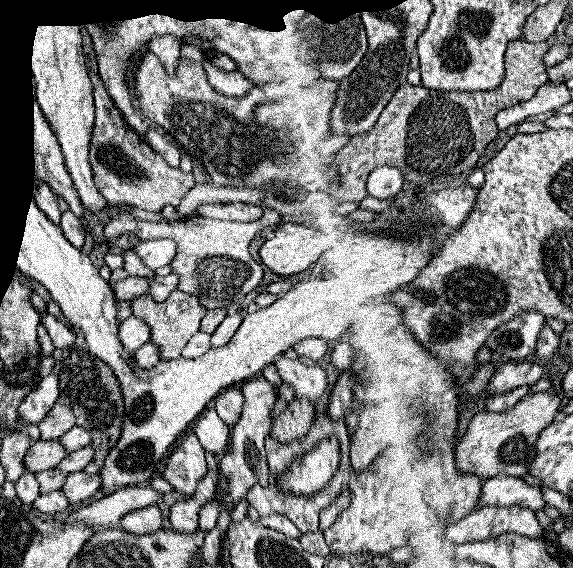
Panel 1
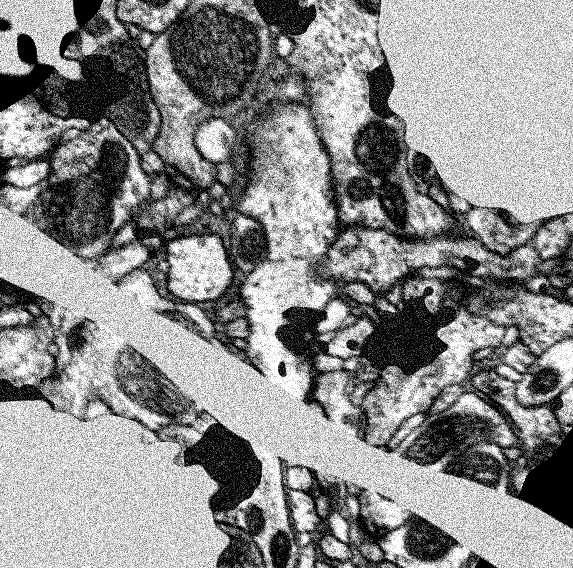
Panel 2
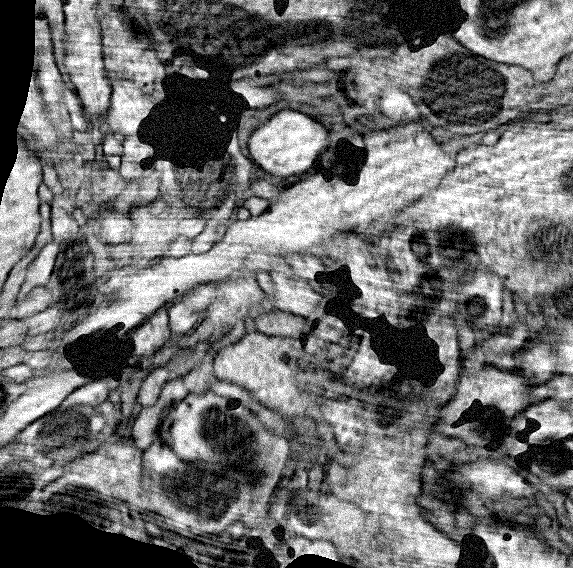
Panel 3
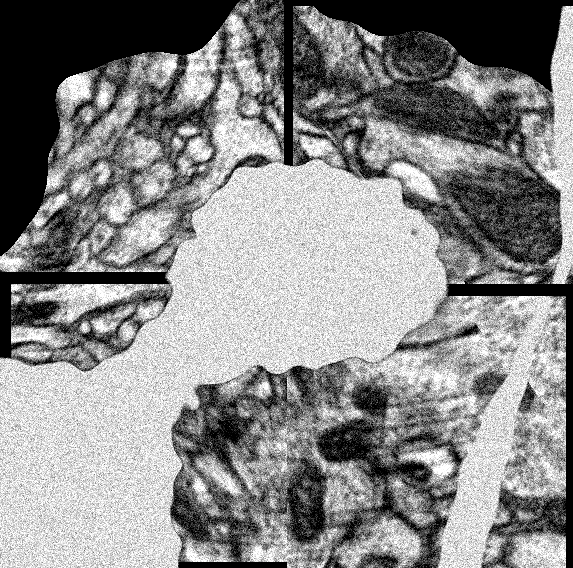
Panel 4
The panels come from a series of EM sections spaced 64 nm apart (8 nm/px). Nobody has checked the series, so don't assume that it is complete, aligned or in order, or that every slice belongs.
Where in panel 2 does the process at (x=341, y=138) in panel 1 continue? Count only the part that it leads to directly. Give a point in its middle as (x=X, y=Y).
(x=153, y=162)

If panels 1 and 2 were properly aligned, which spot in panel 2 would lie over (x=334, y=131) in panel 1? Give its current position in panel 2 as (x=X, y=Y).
(x=140, y=140)

